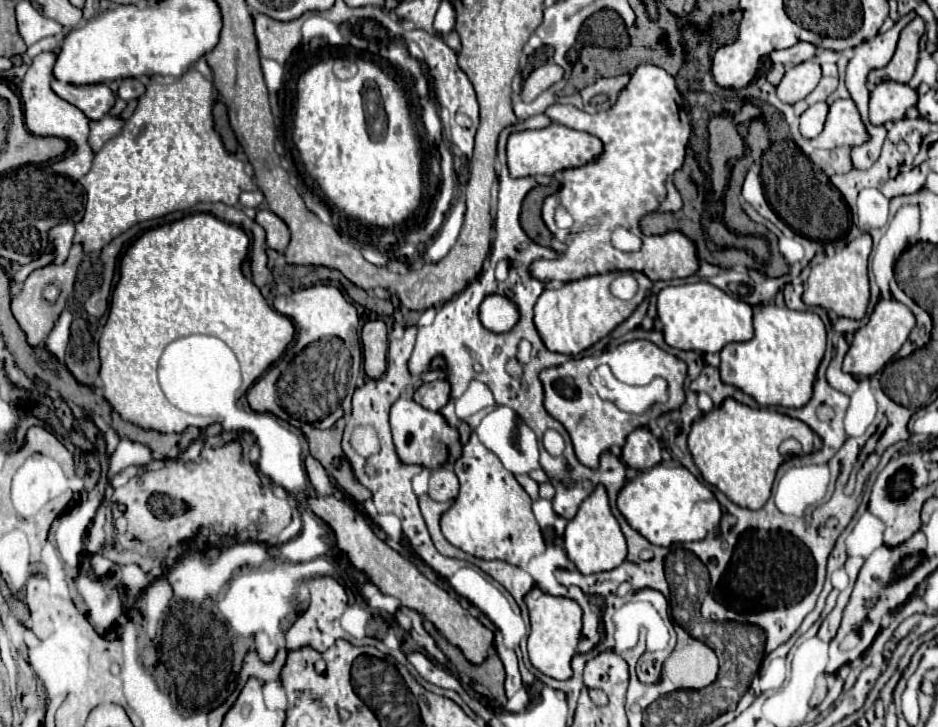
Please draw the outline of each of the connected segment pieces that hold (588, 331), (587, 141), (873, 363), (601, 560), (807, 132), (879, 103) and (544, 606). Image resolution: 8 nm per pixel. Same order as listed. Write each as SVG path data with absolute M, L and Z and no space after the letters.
M608 272L608 274L596 274L586 276L580 280L566 282L560 288L546 288L540 298L534 304L534 324L538 328L538 334L548 350L560 352L560 354L580 354L582 350L596 344L600 338L608 336L618 324L622 324L636 306L644 300L646 292L652 288L652 280L644 276L642 272L634 272L634 278L638 280L638 292L632 300L620 300L612 296L610 282L620 272Z
M550 124L540 130L522 130L522 132L512 132L508 136L506 144L508 152L508 170L512 178L524 178L524 176L538 176L538 174L548 174L552 176L556 170L562 172L572 166L582 166L586 162L592 162L598 158L602 152L602 142L594 138L588 132L572 130L562 124Z
M878 300L868 324L856 330L854 342L850 344L850 348L846 352L842 370L848 374L854 374L854 376L860 376L860 374L872 376L872 374L880 372L886 366L886 362L902 348L910 330L914 328L914 324L916 324L916 320L908 306L904 306L898 300Z
M596 486L594 492L580 504L578 514L566 526L564 540L566 540L568 558L582 574L608 572L618 568L626 560L626 538L610 510L608 494L604 486Z
M816 102L812 104L806 112L802 112L802 116L798 118L798 130L804 138L816 138L822 128L824 128L824 120L828 114L828 104L826 102Z
M880 82L870 92L870 122L874 126L882 126L888 120L900 120L916 102L918 94L908 84Z
M532 592L524 598L524 602L530 612L528 656L530 656L532 666L550 678L568 680L572 676L570 660L574 656L574 648L576 648L576 644L580 640L580 632L582 632L580 606L570 598L556 598L550 594L540 594L538 598L532 598Z

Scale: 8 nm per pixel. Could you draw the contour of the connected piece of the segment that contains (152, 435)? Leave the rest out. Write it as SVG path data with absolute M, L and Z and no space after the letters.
M110 414L112 416L112 428L118 434L124 434L128 440L132 442L140 442L144 446L148 446L152 452L162 454L164 458L176 458L180 454L178 448L178 434L160 434L154 430L142 430L138 426L128 424L126 420L122 420L118 414Z

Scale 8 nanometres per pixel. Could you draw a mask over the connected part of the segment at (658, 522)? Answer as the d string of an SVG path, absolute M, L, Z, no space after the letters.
M666 464L644 470L634 480L626 482L618 494L618 510L634 530L664 548L674 542L704 540L708 532L718 528L722 516L720 504L708 486L684 466Z

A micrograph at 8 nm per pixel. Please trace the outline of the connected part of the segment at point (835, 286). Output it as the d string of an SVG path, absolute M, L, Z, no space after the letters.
M862 234L838 250L834 256L824 258L824 262L816 264L810 270L810 276L804 284L802 302L806 306L822 306L824 310L834 310L838 316L846 316L852 320L862 320L866 316L870 286L868 286L868 256L872 250L870 234Z

